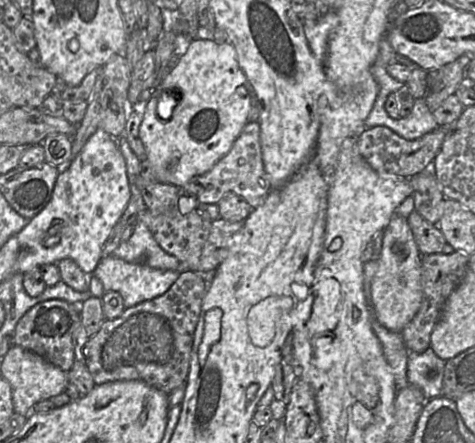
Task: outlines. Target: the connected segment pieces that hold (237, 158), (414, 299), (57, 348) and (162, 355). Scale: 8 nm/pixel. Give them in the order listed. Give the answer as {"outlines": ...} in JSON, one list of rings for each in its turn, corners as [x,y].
{"outlines":[[[[248,122],[229,152],[209,171],[191,178],[182,191],[196,196],[200,203],[205,204],[218,204],[224,195],[233,192],[243,197],[253,208],[260,206],[271,191],[271,185],[262,159],[259,122]]],[[[395,214],[383,233],[378,269],[371,283],[371,297],[376,320],[386,329],[401,333],[422,302],[421,253],[407,218]]],[[[59,299],[46,300],[28,310],[18,321],[12,335],[13,345],[30,350],[68,372],[75,362],[72,334],[79,321],[81,321],[81,304]]],[[[184,269],[163,295],[126,308],[117,319],[106,319],[84,348],[85,364],[95,384],[141,380],[167,395],[183,385],[186,388],[194,332],[207,288],[202,275]]]]}

